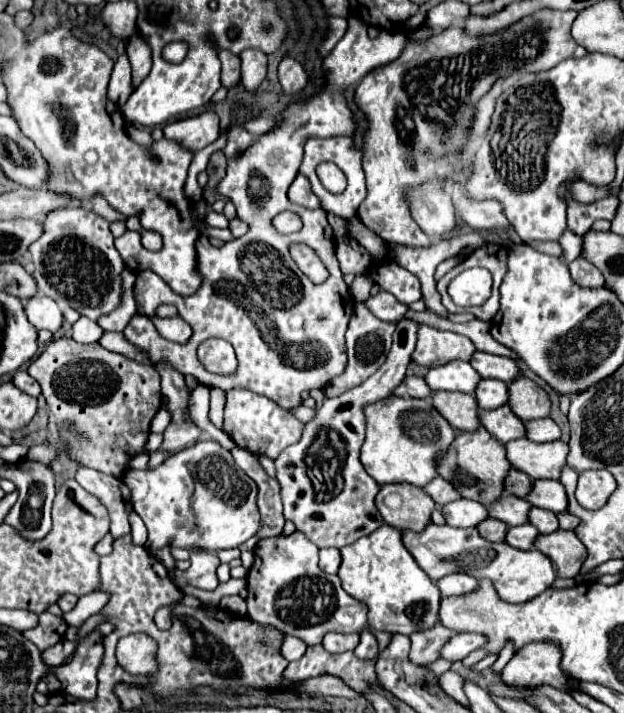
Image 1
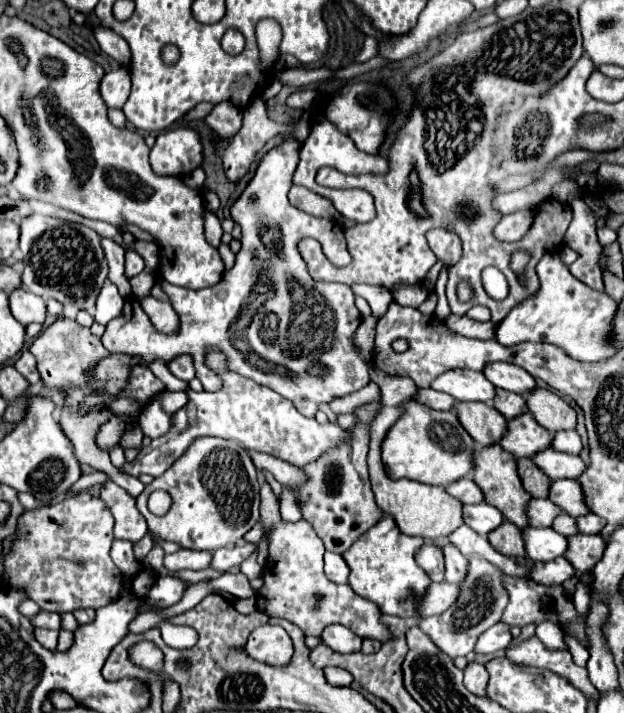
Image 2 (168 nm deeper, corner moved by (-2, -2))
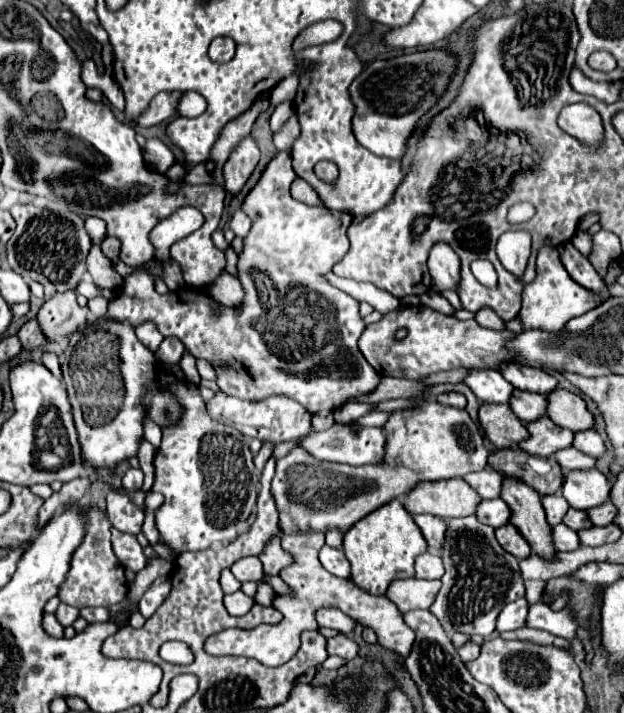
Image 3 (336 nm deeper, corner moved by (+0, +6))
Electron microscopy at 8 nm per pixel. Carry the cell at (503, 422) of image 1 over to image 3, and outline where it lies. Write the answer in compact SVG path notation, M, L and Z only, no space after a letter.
M548 416L526 424L526 428L530 430L530 438L526 442L522 442L520 448L534 456L550 458L554 452L570 448L574 442L574 432L554 424Z

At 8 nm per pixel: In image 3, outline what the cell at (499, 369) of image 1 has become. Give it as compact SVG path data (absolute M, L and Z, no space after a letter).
M502 364L500 372L518 390L528 390L528 392L538 392L538 394L550 394L558 386L558 380L552 374L548 374L546 370L540 370L540 368L532 368L532 366Z

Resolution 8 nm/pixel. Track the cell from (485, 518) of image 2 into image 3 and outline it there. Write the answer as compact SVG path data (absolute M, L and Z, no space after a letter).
M496 498L496 500L482 500L478 510L476 510L476 516L478 520L482 520L482 524L488 524L492 528L500 528L504 524L510 522L510 508L508 504L504 504L504 500Z

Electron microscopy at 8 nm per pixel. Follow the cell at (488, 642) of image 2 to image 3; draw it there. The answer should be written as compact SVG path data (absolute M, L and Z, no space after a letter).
M522 596L522 600L514 600L502 608L496 630L506 632L506 630L522 628L526 624L526 616L528 616L528 600Z

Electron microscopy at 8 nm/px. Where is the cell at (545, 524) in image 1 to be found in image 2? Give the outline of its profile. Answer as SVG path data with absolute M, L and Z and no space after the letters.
M560 514L560 516L556 516L556 520L552 522L552 528L558 532L558 534L562 534L562 536L572 536L572 534L576 534L578 530L576 530L576 522L574 522L574 518L572 516L568 516L568 514Z

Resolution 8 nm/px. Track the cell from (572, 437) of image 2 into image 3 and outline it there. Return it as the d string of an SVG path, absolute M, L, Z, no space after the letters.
M596 430L578 432L574 438L574 448L578 448L580 452L584 452L588 456L594 456L594 458L600 458L606 452L604 440L600 438L600 434Z

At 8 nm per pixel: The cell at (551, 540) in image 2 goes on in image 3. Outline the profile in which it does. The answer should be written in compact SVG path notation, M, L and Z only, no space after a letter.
M558 524L552 528L554 532L554 546L558 552L572 552L580 548L580 538L578 532L574 532L572 528L568 528L566 524Z

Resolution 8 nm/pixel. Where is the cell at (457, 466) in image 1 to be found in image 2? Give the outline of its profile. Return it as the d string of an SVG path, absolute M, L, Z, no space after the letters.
M490 444L490 446L476 450L472 480L476 480L476 486L480 486L480 490L484 492L484 500L488 504L492 504L494 508L498 508L506 520L510 520L512 524L516 524L522 530L528 526L524 508L526 508L526 502L530 500L530 494L522 488L522 482L516 472L516 458L510 452L502 450L502 446L498 446L498 444Z

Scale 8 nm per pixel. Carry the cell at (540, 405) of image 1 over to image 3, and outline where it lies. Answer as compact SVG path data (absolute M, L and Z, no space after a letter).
M556 388L548 396L548 416L562 428L570 428L572 432L590 430L596 426L592 412L588 410L586 402L568 390Z

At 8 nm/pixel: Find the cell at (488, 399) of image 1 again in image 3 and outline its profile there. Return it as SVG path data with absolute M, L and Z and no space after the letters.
M514 390L512 398L510 398L510 406L522 422L534 422L534 420L546 416L548 396L524 392L524 390Z

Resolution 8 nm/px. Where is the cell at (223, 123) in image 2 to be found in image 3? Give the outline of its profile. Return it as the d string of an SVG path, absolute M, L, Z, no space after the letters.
M182 92L180 100L178 100L178 116L186 116L186 118L194 118L204 114L206 110L206 100L198 94L198 92Z

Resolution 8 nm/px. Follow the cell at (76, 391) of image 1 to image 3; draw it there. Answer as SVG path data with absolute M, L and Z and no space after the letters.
M74 292L54 294L46 300L38 312L38 322L48 338L58 338L60 334L70 336L82 324L88 322L88 308L80 308Z

